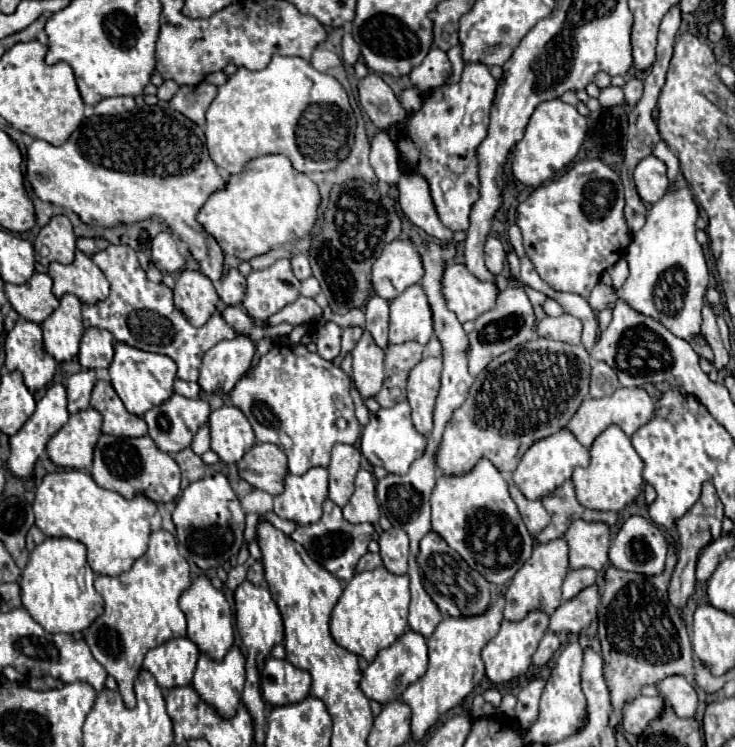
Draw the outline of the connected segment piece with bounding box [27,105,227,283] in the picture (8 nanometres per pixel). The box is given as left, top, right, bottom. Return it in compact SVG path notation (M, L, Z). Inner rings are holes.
M145 105L115 117L93 115L91 119L85 119L61 147L35 139L33 145L27 147L27 177L41 201L75 211L87 225L115 227L145 219L163 221L169 231L173 231L173 235L177 235L187 245L203 275L207 275L213 283L223 277L223 251L197 221L197 213L211 193L225 189L227 175L221 173L211 161L205 147L203 129L179 111L171 107Z

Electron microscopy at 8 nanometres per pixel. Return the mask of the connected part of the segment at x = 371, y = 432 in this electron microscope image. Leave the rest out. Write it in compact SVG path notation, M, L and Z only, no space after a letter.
M407 401L397 403L391 409L379 409L377 413L371 413L371 421L367 427L363 427L361 435L361 453L373 467L383 467L387 473L405 475L409 471L409 465L423 455L427 447L427 439L415 431L411 423L411 407Z

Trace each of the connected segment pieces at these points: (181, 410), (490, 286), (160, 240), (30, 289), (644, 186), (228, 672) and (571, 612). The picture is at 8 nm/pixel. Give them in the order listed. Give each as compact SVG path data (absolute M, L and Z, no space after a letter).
M171 395L169 401L165 401L163 405L159 407L153 407L145 413L145 421L149 425L149 437L157 443L157 447L169 455L175 455L183 449L187 449L195 437L195 433L199 431L201 425L207 423L209 419L209 413L211 413L211 407L205 399L187 399L187 397L181 397L181 395Z
M449 263L443 275L443 295L447 299L447 307L461 323L465 323L475 321L485 311L491 311L499 289L495 283L481 281L471 275L465 265Z
M167 231L153 237L151 259L153 259L153 265L163 273L175 273L185 265L185 259L179 255L173 235Z
M33 273L23 285L5 285L5 295L13 309L27 321L41 325L57 307L59 301L51 293L51 277L45 273Z
M653 155L645 157L643 161L639 161L639 165L635 167L633 179L635 179L637 193L639 193L639 197L645 203L659 201L667 193L667 189L669 189L667 167L665 167L663 161L659 161Z
M233 647L221 663L201 655L193 675L191 687L203 703L213 707L221 717L229 719L241 705L241 691L245 685L245 657Z
M595 585L583 589L575 599L563 601L557 607L557 611L551 615L549 631L557 633L557 635L561 635L561 633L579 635L597 617L599 601L601 601L601 597L599 597Z

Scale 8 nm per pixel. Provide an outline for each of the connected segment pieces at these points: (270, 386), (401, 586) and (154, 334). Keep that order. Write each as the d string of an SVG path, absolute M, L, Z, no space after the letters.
M273 347L259 359L257 367L233 387L229 399L245 413L259 443L275 443L285 451L289 459L289 473L293 475L303 475L311 467L327 467L329 453L335 443L353 445L361 435L361 425L355 417L351 397L351 377L343 373L341 367L321 359L317 353L309 353L307 349L301 349L301 355L295 355L291 349L285 353L281 347Z
M385 567L355 575L331 613L331 635L337 645L365 657L369 663L385 647L391 647L407 631L409 609L409 577L393 575Z
M109 245L107 249L91 255L95 265L107 277L111 291L109 297L95 305L83 305L83 325L107 329L113 337L125 345L137 347L141 351L161 353L177 363L177 379L197 381L201 357L215 343L223 339L233 339L237 333L223 321L221 313L215 313L203 327L193 327L181 311L173 305L173 291L165 285L155 285L147 279L145 271L137 261L137 253L129 245Z

